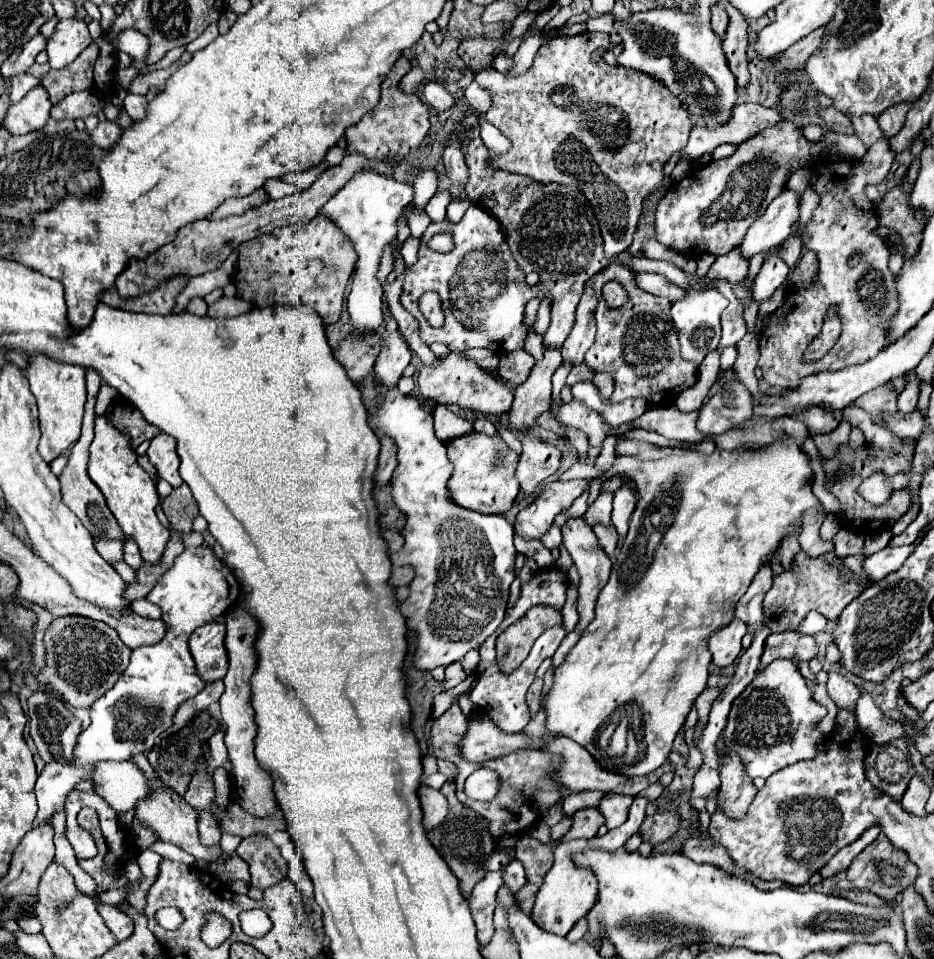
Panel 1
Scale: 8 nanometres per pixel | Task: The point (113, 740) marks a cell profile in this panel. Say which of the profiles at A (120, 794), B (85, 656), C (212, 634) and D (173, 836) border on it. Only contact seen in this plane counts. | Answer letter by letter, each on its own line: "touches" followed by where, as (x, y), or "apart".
A: touches (106, 760)
B: touches (115, 681)
C: touches (191, 653)
D: touches (136, 753)

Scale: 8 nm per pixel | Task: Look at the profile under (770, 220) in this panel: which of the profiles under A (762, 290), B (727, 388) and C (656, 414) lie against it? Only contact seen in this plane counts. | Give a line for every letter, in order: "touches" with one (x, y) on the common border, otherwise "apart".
A: touches (771, 248)
B: apart
C: apart

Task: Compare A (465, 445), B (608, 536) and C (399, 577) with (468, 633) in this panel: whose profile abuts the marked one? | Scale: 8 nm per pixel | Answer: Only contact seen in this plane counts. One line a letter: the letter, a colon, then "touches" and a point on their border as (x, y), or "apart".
A: touches (447, 489)
B: apart
C: touches (413, 570)

